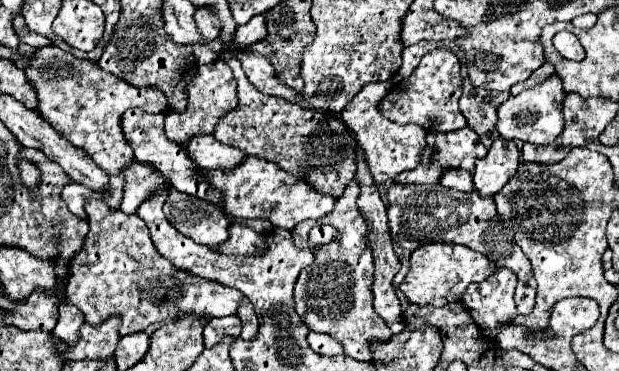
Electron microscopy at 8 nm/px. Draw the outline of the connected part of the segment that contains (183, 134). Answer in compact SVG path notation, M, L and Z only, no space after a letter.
M216 59L214 63L200 65L196 71L196 79L192 79L192 83L188 83L188 107L182 113L172 111L172 109L164 111L164 117L166 117L164 131L170 141L186 147L188 139L192 139L196 135L210 135L214 131L218 119L236 107L238 107L238 91L236 91L234 75L228 69L228 65L224 65L224 61Z

